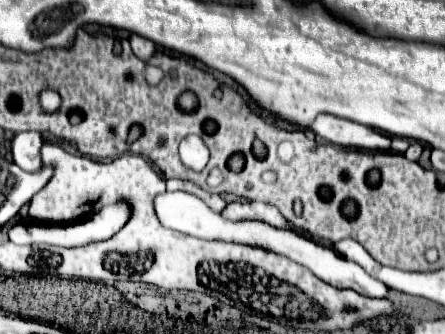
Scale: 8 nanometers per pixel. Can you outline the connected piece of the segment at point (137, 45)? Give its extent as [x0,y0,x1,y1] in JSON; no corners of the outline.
[130,34,156,60]

